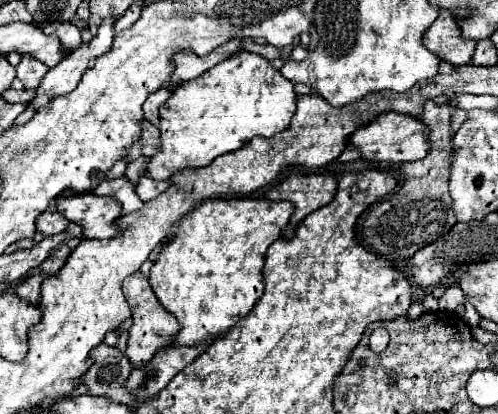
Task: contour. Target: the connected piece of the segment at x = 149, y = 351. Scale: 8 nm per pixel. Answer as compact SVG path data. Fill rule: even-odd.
M137 272L137 284L127 288L127 292L129 292L127 300L133 306L131 308L133 310L133 326L129 330L129 344L127 344L125 354L133 362L135 368L143 368L147 362L151 362L151 358L155 356L157 350L171 346L171 334L175 334L175 330L179 330L179 322L175 322L175 318L171 318L171 314L167 314L167 310L163 310L163 306L159 306L155 292L151 290L147 278L143 278L141 272Z

